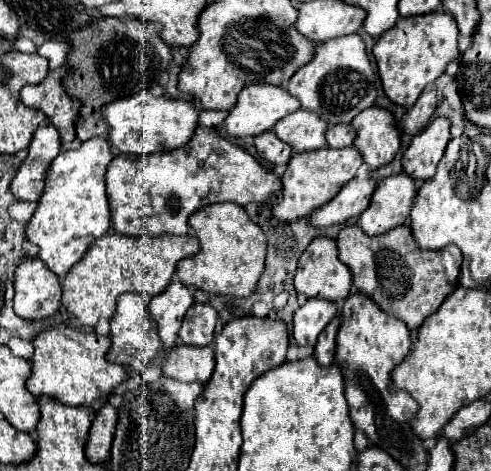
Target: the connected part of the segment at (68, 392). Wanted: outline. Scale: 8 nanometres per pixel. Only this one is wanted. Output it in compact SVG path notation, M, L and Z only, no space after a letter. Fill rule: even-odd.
M56 325L38 335L34 343L32 375L26 383L28 391L38 397L54 397L64 405L88 405L98 399L108 399L110 391L128 379L128 371L122 365L108 363L106 353L110 349L110 337L96 333L80 333L66 325Z

